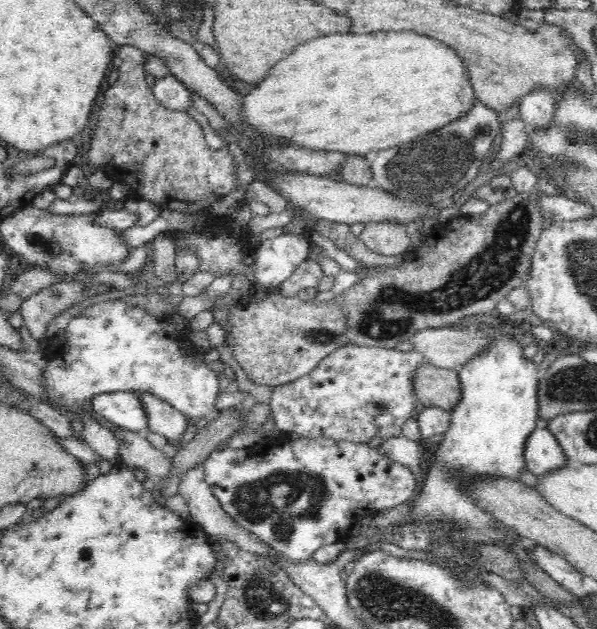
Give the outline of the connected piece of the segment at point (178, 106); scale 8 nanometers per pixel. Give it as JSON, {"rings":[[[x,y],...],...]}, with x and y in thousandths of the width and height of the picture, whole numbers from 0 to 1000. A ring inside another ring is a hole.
{"rings":[[[290,118],[261,124],[255,137],[255,148],[270,167],[291,176],[312,178],[312,172],[322,169],[317,140]]]}

